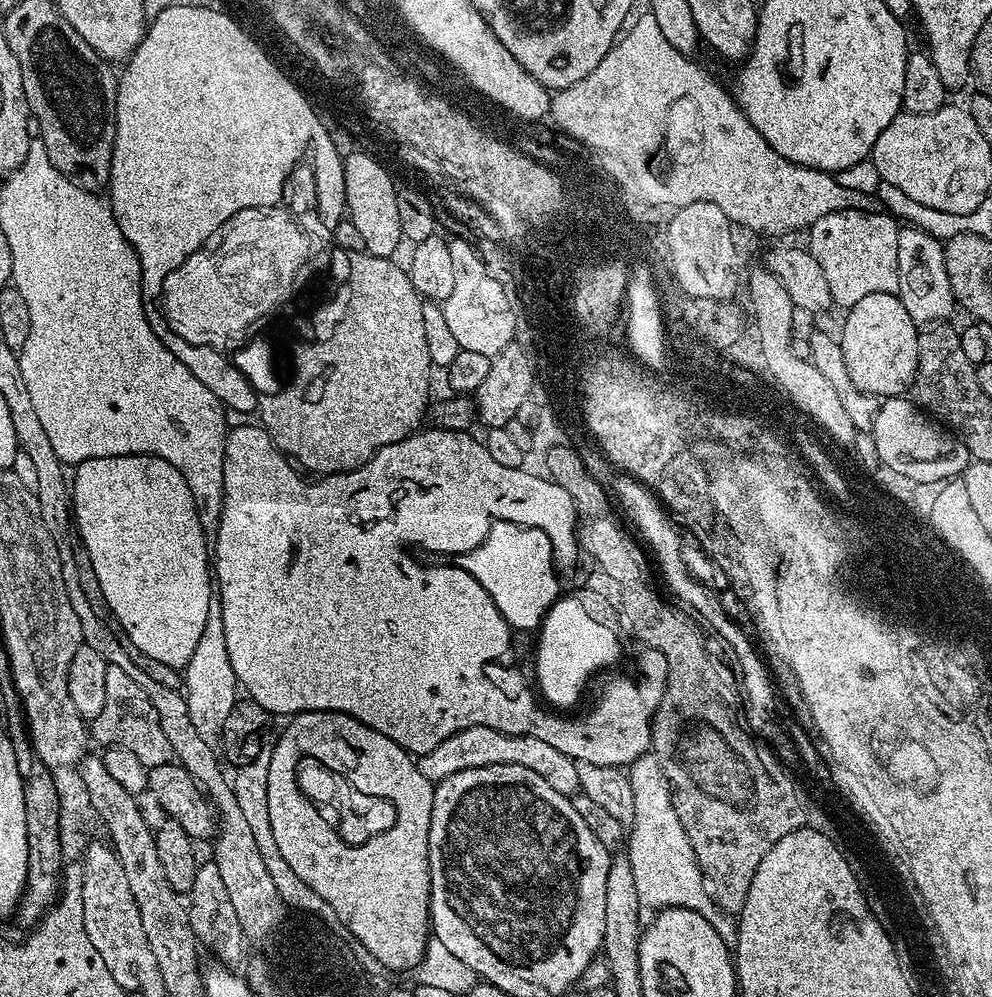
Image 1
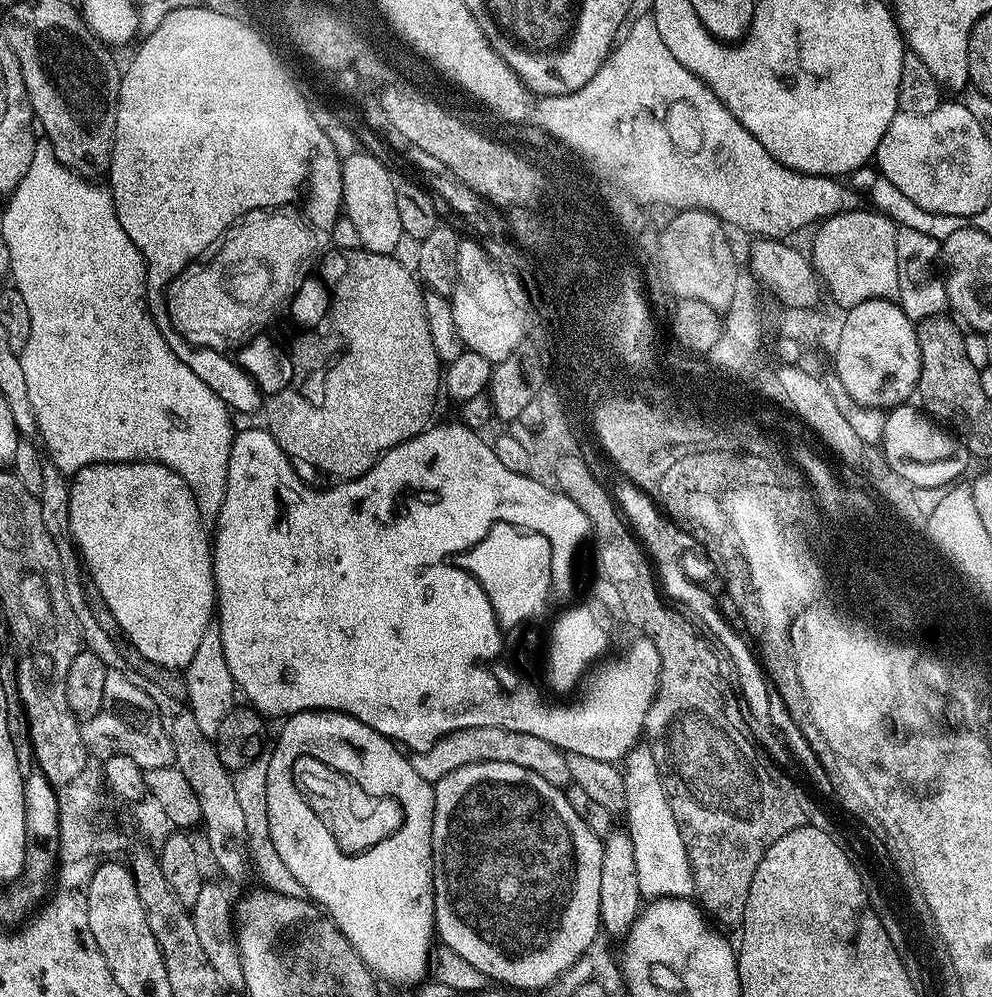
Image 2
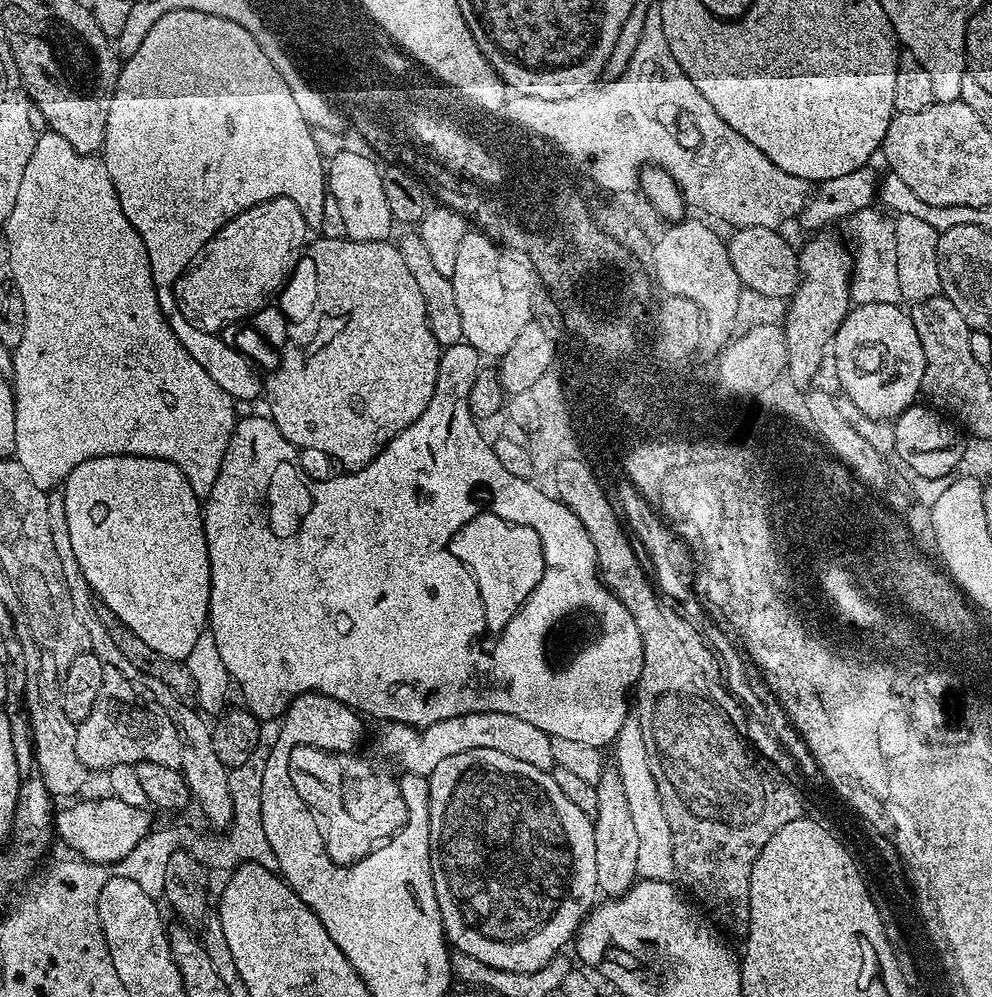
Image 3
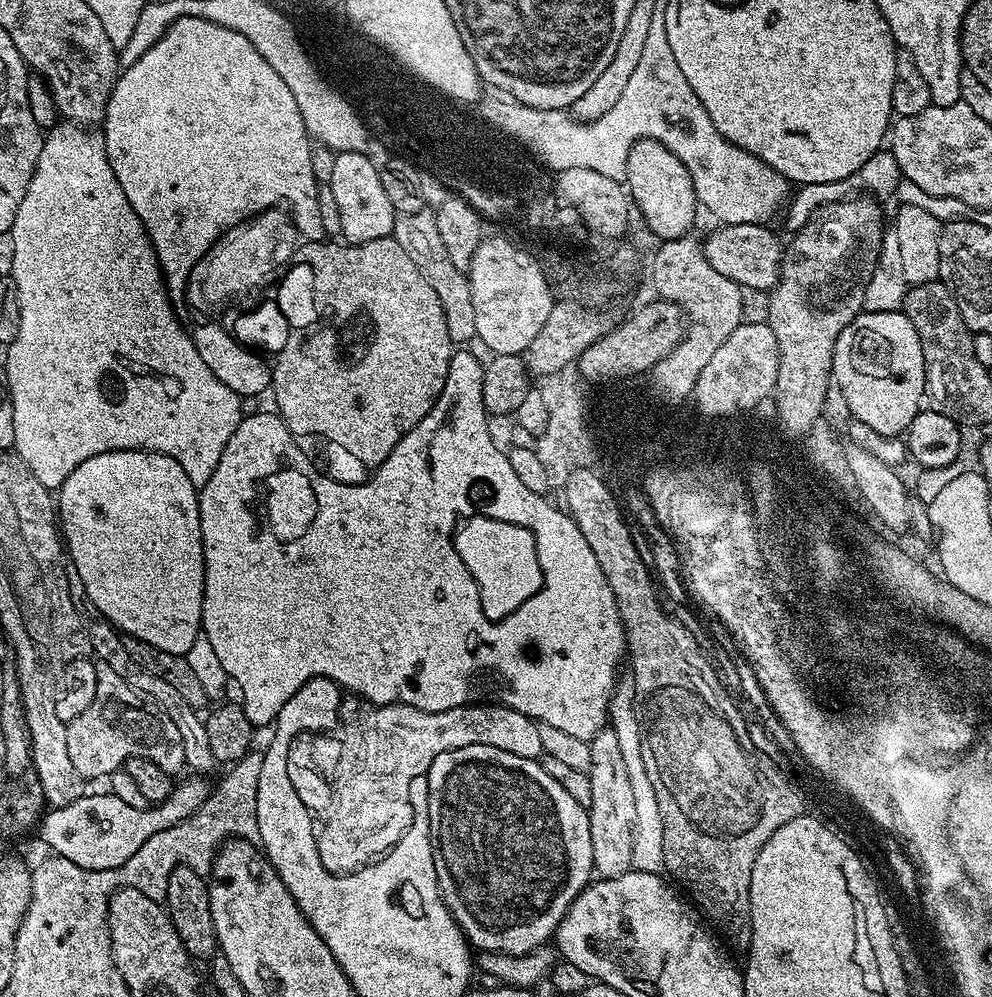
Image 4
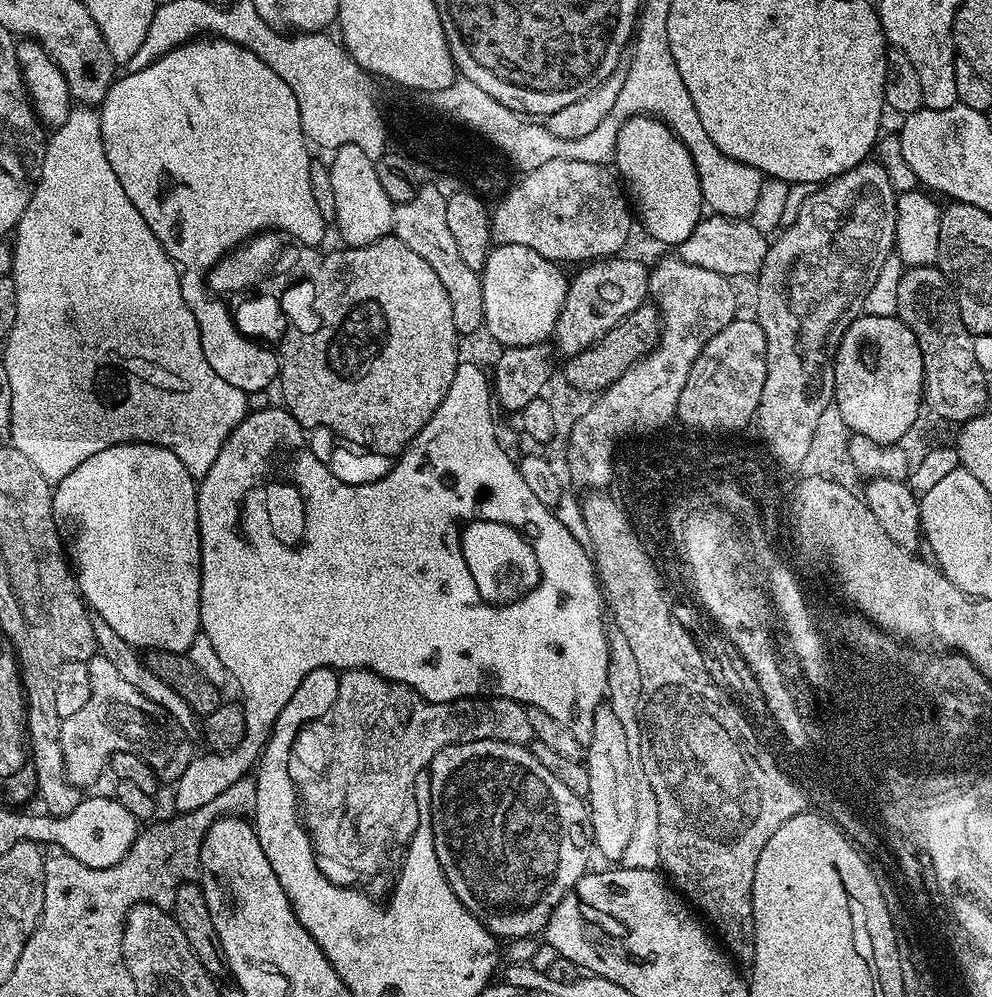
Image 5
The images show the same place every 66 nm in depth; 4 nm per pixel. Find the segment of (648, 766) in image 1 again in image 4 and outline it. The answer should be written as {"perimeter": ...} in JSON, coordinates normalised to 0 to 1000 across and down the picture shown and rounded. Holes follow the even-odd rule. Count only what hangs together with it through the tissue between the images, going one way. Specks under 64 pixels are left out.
{"perimeter":[[[626,677],[620,683],[617,700],[611,711],[615,728],[619,732],[619,736],[623,736],[623,748],[625,749],[627,761],[631,768],[631,776],[635,779],[635,788],[639,795],[641,836],[639,837],[637,869],[642,875],[664,876],[669,871],[669,842],[667,841],[669,829],[667,828],[667,815],[663,813],[663,800],[659,796],[659,788],[655,788],[655,776],[651,776],[651,768],[647,764],[645,716],[641,713],[641,693],[639,692],[639,684],[636,677]]]}

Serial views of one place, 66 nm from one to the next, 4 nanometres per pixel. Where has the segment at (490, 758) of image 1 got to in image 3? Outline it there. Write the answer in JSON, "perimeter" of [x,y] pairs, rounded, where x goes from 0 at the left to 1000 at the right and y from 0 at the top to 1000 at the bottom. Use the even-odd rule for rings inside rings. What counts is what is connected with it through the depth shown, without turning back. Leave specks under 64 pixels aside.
{"perimeter":[[[466,714],[462,720],[450,720],[435,724],[429,731],[435,737],[435,746],[427,743],[428,735],[417,733],[411,726],[392,725],[391,730],[383,738],[383,750],[391,758],[396,758],[408,775],[431,778],[446,764],[446,760],[454,760],[458,756],[466,756],[470,752],[506,752],[506,756],[514,756],[514,760],[522,760],[522,764],[534,764],[534,768],[542,768],[542,772],[555,774],[558,769],[558,752],[554,752],[556,739],[542,728],[534,724],[526,724],[526,720],[518,720],[518,716],[502,716],[501,714]]]}

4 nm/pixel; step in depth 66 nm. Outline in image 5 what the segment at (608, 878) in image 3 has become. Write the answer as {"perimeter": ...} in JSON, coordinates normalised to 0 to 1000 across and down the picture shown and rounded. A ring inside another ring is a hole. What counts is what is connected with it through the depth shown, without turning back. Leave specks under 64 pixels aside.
{"perimeter":[[[607,705],[603,712],[599,712],[599,728],[594,733],[595,744],[591,747],[591,769],[595,776],[595,792],[591,799],[593,808],[593,825],[595,827],[595,843],[601,851],[610,859],[613,865],[628,864],[629,854],[635,845],[635,837],[639,837],[639,824],[641,823],[641,801],[639,800],[639,780],[637,772],[639,759],[631,749],[631,736],[627,733],[627,724],[623,724],[622,717],[613,705]]]}

